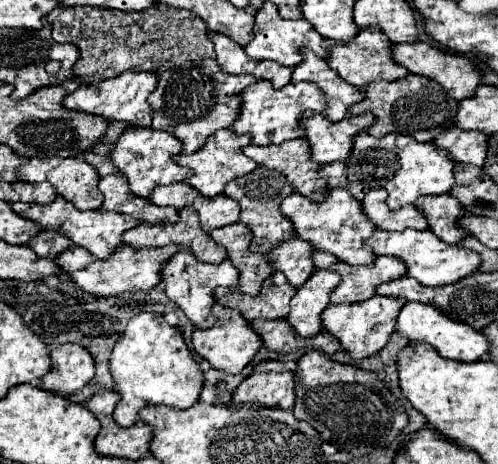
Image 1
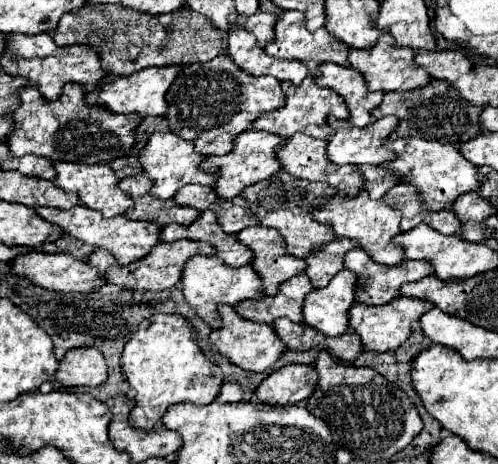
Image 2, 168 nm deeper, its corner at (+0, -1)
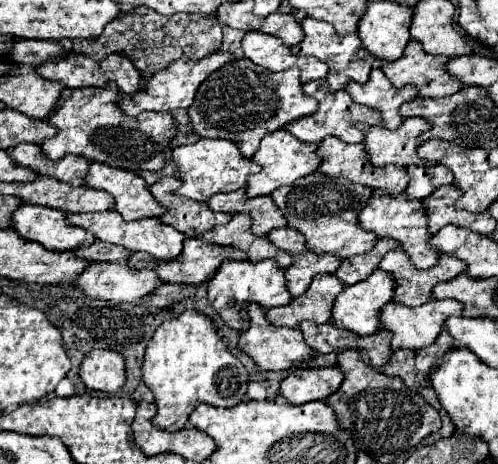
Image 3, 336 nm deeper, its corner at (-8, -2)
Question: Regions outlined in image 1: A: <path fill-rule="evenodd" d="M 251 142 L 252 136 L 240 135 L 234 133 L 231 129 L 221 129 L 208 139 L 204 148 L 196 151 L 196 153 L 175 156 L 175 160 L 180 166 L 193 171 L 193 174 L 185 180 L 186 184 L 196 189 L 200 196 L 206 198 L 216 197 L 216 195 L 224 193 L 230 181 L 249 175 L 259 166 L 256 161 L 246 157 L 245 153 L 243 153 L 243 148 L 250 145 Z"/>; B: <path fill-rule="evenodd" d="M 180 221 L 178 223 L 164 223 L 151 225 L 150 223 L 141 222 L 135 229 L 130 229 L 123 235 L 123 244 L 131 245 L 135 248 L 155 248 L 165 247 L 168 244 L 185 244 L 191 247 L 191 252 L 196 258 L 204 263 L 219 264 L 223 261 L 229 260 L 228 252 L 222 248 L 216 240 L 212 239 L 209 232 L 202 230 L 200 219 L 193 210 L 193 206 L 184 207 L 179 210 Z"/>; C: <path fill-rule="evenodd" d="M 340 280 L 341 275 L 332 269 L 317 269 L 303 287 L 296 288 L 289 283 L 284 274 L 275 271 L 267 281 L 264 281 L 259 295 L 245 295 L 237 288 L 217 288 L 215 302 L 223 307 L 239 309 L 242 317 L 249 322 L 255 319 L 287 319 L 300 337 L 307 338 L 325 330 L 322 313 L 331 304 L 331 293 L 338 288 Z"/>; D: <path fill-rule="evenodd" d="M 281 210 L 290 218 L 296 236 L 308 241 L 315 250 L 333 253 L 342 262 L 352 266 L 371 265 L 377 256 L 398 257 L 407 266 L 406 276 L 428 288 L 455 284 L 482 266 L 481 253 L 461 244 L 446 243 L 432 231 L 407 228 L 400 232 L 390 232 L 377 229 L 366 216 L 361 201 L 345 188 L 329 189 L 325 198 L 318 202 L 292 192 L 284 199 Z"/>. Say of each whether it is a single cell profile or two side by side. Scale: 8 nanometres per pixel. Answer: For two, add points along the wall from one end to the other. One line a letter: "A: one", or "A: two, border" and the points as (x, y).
A: one
B: one
C: two, border (297, 288), (290, 298), (287, 318)
D: two, border (377, 229), (367, 239), (376, 256)

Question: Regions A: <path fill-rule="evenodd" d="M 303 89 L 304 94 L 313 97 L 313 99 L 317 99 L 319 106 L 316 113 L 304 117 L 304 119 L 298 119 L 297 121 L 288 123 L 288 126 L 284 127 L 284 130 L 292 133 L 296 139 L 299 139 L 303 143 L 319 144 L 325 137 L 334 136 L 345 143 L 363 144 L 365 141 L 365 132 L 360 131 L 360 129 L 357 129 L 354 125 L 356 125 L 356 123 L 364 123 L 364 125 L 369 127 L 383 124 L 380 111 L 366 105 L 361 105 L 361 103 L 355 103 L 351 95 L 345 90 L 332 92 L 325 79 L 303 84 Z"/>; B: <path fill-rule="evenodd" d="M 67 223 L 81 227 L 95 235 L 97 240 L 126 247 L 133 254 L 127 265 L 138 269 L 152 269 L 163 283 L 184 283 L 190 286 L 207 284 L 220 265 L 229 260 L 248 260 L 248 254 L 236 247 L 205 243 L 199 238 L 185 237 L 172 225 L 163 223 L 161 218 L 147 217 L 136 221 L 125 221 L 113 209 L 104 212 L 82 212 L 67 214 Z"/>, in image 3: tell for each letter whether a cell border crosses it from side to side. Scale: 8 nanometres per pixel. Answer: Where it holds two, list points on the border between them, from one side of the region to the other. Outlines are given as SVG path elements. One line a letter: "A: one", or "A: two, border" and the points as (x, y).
A: one
B: two, border (186, 237), (179, 255), (172, 260), (161, 261), (145, 251), (133, 252)

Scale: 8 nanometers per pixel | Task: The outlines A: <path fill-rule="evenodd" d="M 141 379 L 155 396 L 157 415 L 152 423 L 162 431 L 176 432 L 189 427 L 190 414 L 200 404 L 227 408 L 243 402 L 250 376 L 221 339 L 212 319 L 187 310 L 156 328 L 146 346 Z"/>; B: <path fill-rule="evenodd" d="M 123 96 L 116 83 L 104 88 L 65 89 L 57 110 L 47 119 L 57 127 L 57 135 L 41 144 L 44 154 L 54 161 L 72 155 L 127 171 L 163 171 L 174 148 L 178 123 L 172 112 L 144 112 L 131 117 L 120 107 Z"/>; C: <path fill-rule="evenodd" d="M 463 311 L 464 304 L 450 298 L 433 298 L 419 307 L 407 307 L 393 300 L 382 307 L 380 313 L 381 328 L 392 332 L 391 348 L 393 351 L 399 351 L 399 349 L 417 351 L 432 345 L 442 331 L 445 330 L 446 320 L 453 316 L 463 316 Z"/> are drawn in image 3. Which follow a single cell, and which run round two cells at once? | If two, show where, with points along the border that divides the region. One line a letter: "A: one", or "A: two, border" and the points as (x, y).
A: one
B: one
C: one

